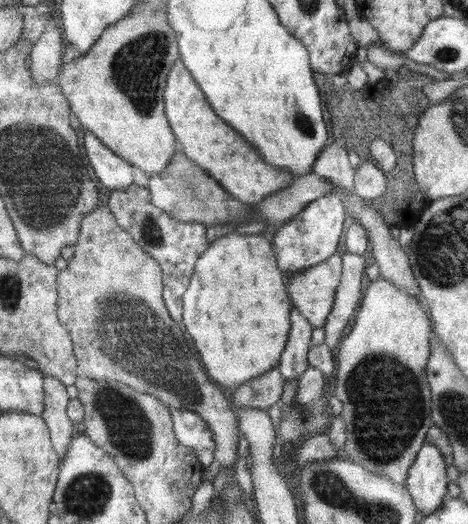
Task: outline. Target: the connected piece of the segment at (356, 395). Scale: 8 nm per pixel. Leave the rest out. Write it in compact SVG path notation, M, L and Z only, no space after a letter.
M379 276L375 282L371 282L362 295L362 300L355 314L355 325L353 326L349 335L341 340L339 348L335 352L335 362L337 363L337 384L335 388L335 397L341 401L343 410L341 417L345 419L345 431L347 431L347 438L345 438L344 447L341 450L340 456L351 459L355 463L361 463L367 471L377 475L385 475L396 483L405 483L407 480L407 473L417 458L417 453L423 446L426 440L427 431L430 426L433 426L431 420L431 391L427 380L426 367L431 357L431 346L429 344L429 336L431 336L431 317L428 313L428 307L420 301L420 298L412 296L407 292L402 292L395 284L388 282L385 277Z

